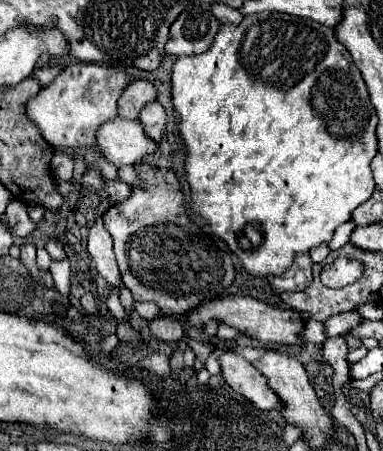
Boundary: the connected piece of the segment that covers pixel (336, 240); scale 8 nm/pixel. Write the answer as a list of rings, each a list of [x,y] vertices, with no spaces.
[[[350,219],[350,221],[346,221],[346,223],[342,223],[342,225],[338,225],[338,229],[334,231],[334,237],[332,237],[332,241],[328,243],[328,247],[332,249],[332,251],[336,251],[336,249],[340,249],[342,245],[346,245],[348,241],[350,241],[350,233],[354,231],[354,227],[356,227],[356,223]]]

